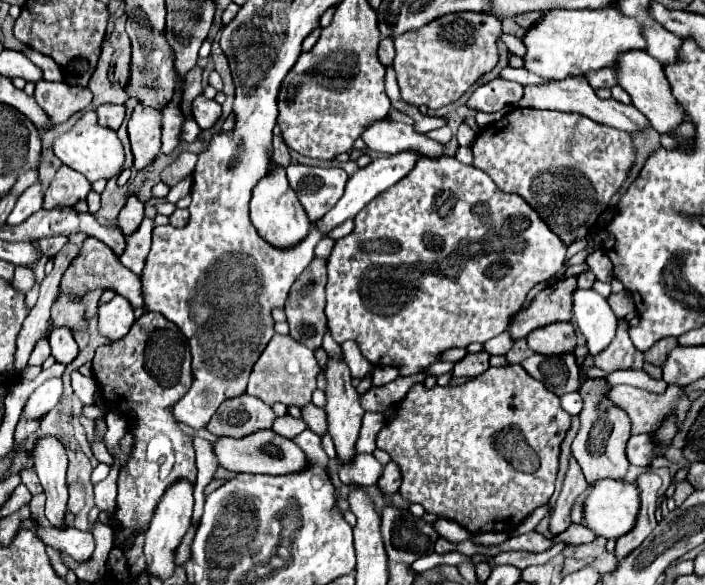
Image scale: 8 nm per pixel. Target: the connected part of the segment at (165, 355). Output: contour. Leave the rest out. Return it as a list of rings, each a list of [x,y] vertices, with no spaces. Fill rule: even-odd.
[[[142,314],[130,332],[112,344],[100,346],[92,360],[94,378],[100,382],[104,404],[110,412],[118,412],[134,422],[134,452],[128,466],[120,470],[118,478],[118,512],[116,520],[122,524],[122,532],[114,536],[114,544],[122,542],[140,530],[146,530],[154,506],[162,498],[168,484],[178,478],[196,482],[196,462],[192,438],[176,428],[176,420],[168,408],[186,394],[192,384],[192,360],[188,352],[186,336],[168,322],[162,314]]]

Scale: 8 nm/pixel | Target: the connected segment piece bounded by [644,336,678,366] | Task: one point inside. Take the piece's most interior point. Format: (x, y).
(662, 347)

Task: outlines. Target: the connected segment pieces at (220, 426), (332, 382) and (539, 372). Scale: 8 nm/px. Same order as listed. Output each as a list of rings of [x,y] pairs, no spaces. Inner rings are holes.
[[[240,394],[228,398],[220,404],[218,412],[210,418],[206,430],[214,436],[234,436],[242,438],[262,428],[270,428],[276,414],[262,400],[250,394]]]
[[[328,356],[328,364],[324,368],[324,376],[326,376],[326,414],[328,414],[328,434],[334,440],[338,458],[348,462],[356,452],[354,452],[354,444],[358,438],[358,430],[362,424],[362,416],[364,410],[360,406],[360,394],[356,392],[356,388],[352,386],[352,376],[350,370],[346,366],[346,362],[342,358],[332,358]]]
[[[574,352],[560,356],[530,356],[522,362],[522,366],[532,378],[544,382],[556,396],[580,390],[580,368]]]

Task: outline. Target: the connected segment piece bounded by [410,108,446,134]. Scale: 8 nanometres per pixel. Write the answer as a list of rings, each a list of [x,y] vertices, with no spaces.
[[[416,108],[416,114],[414,114],[414,116],[410,116],[410,118],[414,120],[414,130],[416,130],[416,132],[420,132],[420,134],[426,134],[426,132],[430,132],[430,130],[440,128],[440,126],[444,126],[444,124],[446,124],[446,120],[444,120],[444,118],[424,116],[424,114],[420,114],[420,110],[418,110],[418,108]]]

